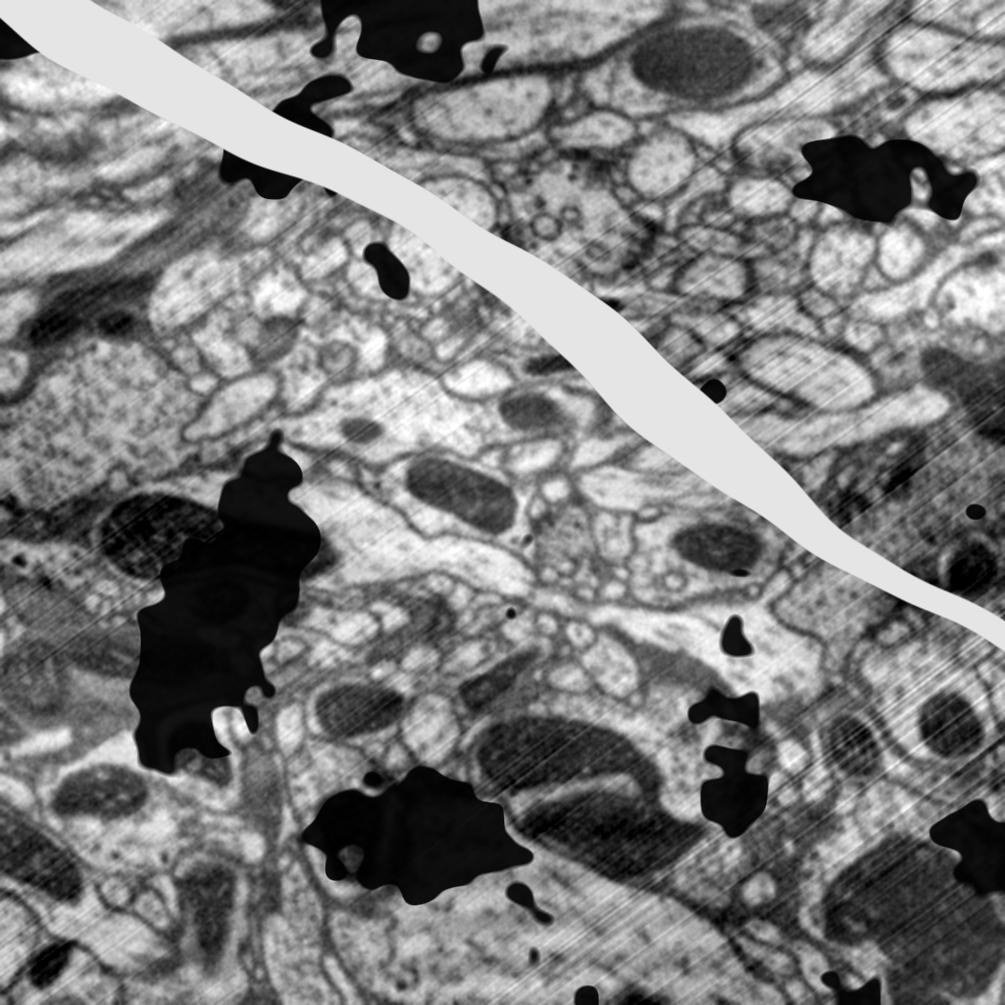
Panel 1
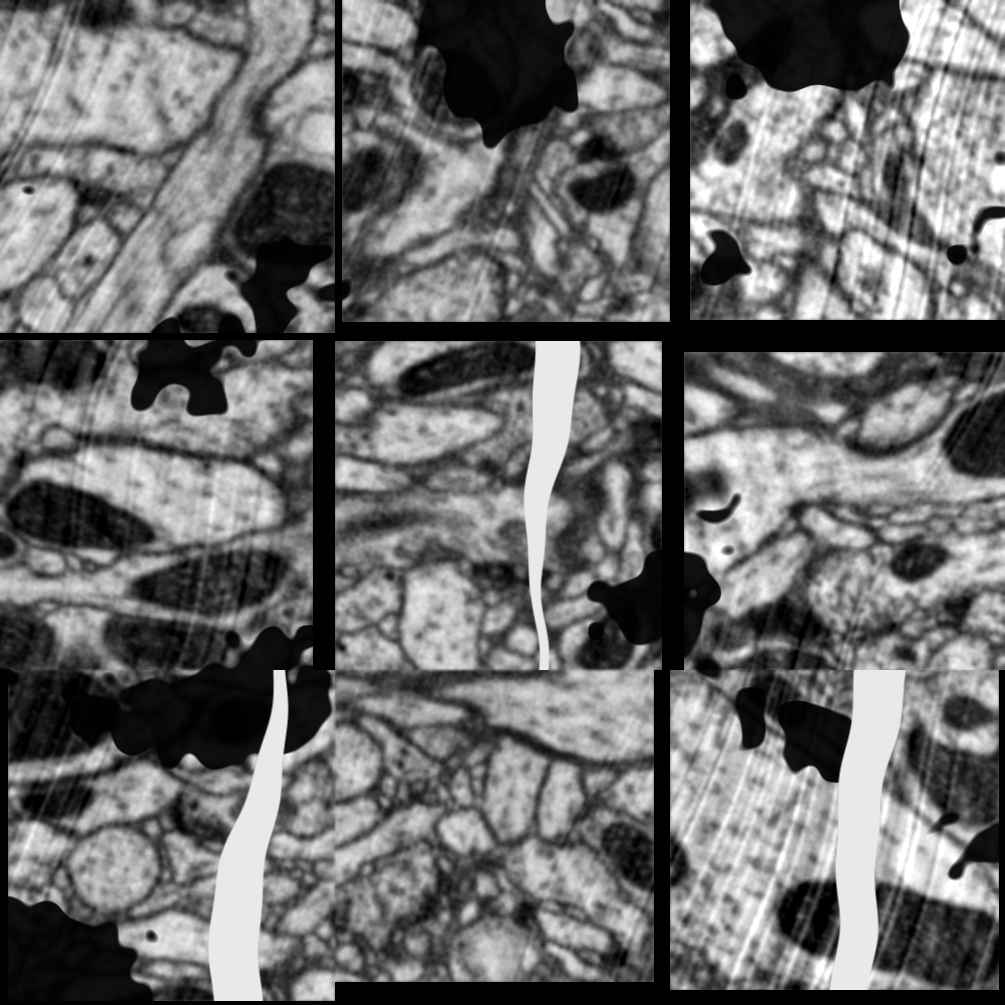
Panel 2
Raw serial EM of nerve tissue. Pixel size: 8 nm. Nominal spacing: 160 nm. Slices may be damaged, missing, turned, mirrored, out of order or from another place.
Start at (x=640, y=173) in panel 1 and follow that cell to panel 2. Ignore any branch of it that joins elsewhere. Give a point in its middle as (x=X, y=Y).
(x=349, y=762)

